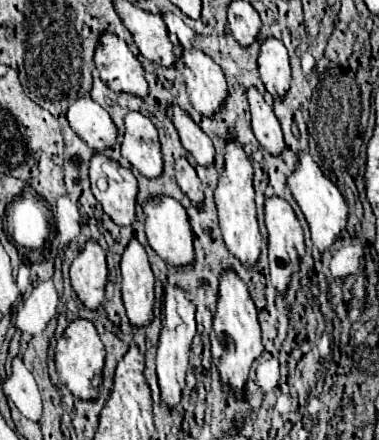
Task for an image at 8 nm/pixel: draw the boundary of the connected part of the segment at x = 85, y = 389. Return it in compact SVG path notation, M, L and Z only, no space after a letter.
M74 319L66 327L64 335L58 339L56 345L56 371L60 375L60 381L72 395L82 399L94 399L98 397L102 385L102 369L104 369L104 345L100 341L94 323L88 319Z

